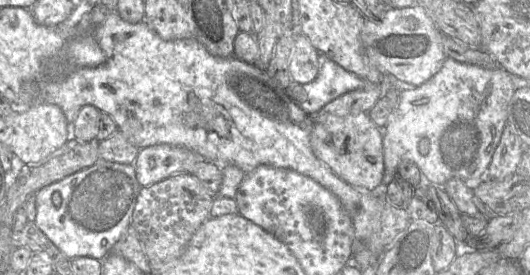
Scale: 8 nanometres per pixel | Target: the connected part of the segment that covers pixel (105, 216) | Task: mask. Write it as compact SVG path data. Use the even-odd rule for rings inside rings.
M98 159L94 165L43 187L35 194L37 213L34 224L69 259L105 259L131 224L142 188L137 181L134 165L135 162L121 164ZM54 193L59 193L62 199L59 207L52 202Z

